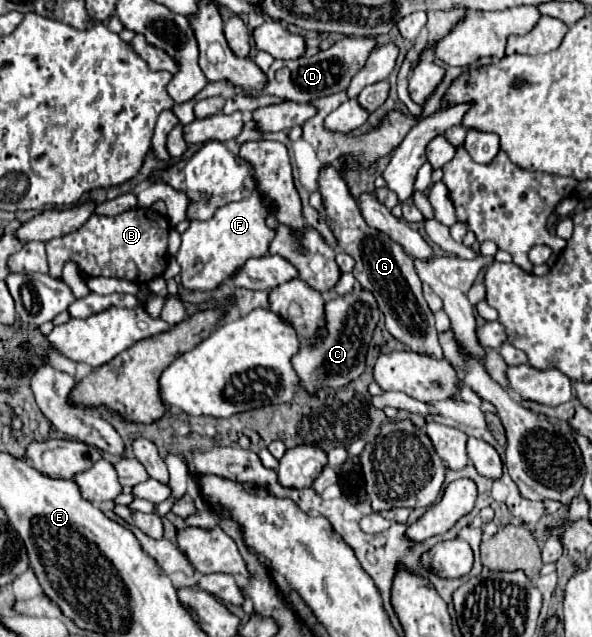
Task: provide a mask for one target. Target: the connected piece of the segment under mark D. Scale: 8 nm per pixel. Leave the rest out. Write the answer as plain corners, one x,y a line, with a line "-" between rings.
343,38
315,56
301,56
297,60
275,60
267,70
269,84
265,86
263,92
293,102
311,102
315,98
343,92
347,90
351,78
363,68
373,46
375,46
373,38

